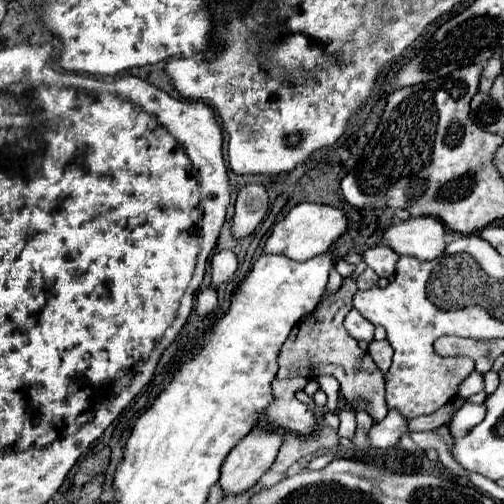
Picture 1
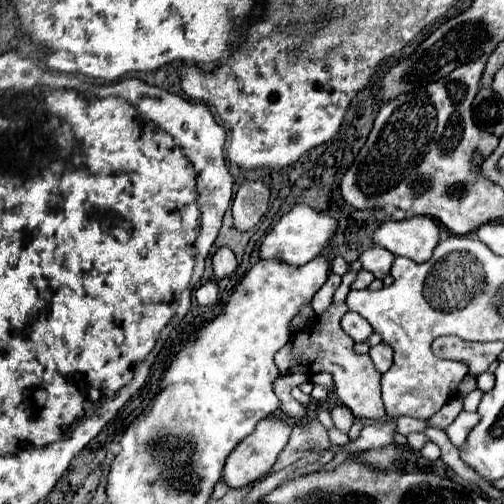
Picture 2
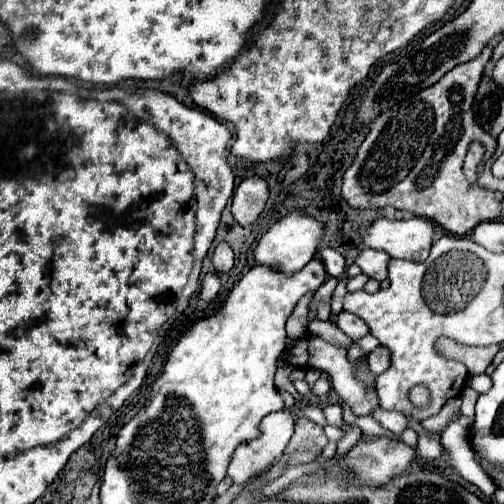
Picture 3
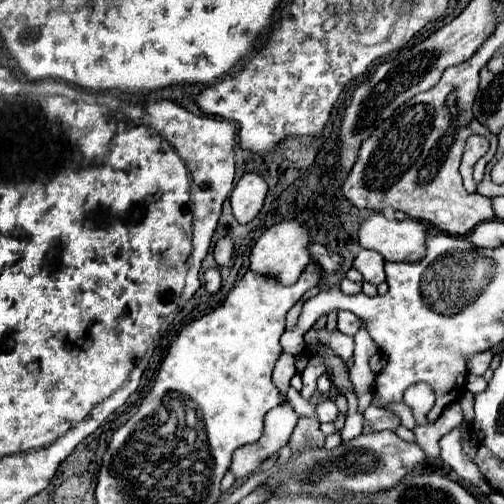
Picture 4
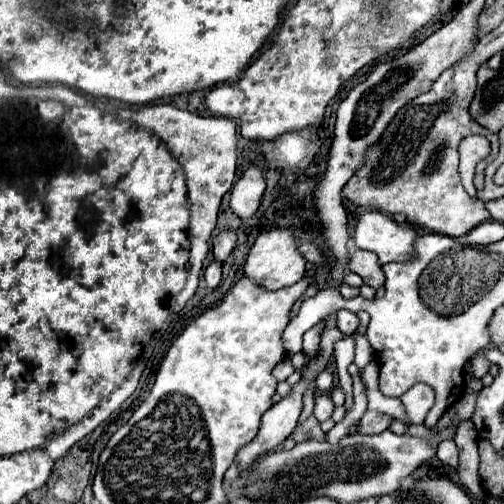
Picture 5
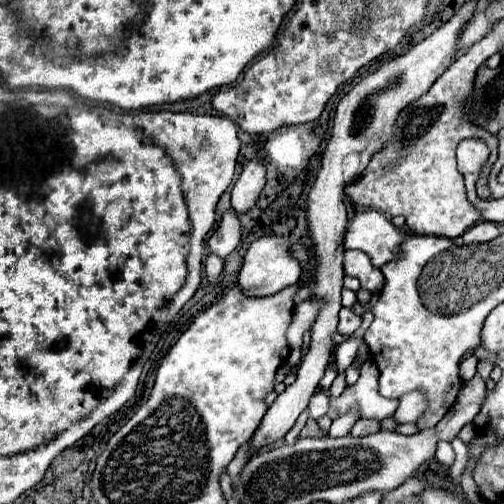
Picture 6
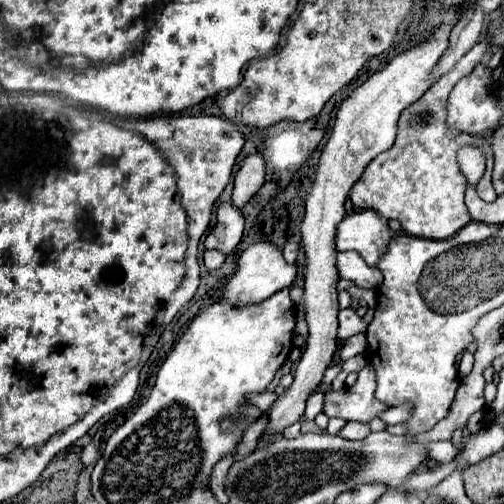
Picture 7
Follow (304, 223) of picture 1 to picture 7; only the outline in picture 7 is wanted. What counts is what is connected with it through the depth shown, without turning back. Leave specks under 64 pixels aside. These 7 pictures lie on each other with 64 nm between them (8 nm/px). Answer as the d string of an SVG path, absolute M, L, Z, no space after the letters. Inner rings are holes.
M258 242L252 244L250 248L246 248L234 268L232 278L228 280L224 292L220 294L222 302L228 302L234 308L242 308L242 306L250 306L250 304L260 304L266 298L270 298L274 292L290 288L290 284L296 278L296 266L286 264L282 252L270 244L270 242Z

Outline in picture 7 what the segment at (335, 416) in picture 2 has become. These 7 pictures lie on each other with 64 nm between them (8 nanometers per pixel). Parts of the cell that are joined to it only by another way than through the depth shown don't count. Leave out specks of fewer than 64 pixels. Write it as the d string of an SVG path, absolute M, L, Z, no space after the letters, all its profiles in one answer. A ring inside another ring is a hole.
M312 392L306 400L306 420L314 420L314 416L318 412L322 412L322 404L324 404L324 394L322 392Z

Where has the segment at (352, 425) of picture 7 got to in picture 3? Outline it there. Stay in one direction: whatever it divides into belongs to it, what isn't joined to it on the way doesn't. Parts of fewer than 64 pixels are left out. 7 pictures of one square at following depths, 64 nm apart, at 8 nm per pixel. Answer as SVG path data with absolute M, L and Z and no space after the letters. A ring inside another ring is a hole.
M374 408L372 414L370 414L376 422L382 424L382 428L390 430L392 434L400 436L404 428L408 428L408 422L404 418L402 412L396 412L396 410L384 410L384 408Z

